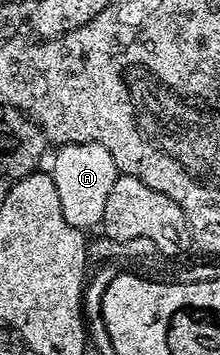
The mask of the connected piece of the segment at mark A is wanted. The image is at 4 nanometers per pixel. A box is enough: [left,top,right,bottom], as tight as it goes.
[50,142,118,232]

